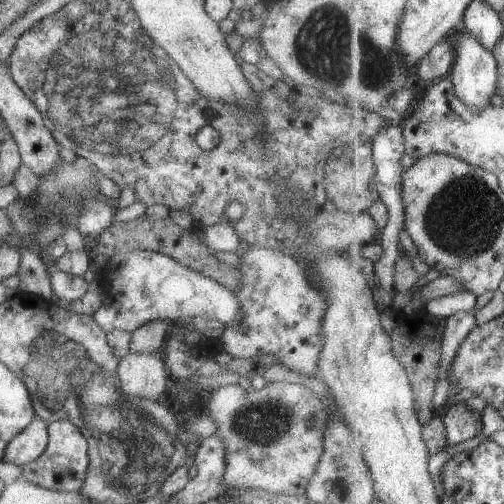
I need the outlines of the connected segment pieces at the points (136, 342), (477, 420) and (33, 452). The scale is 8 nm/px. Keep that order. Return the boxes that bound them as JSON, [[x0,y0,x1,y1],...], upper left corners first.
[[129,320,169,354],[443,401,483,446],[1,417,47,467]]

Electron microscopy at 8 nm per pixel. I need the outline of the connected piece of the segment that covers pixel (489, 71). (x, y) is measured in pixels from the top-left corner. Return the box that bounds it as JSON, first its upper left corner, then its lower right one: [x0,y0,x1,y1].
[449,27,499,108]

